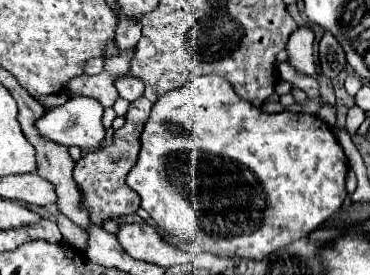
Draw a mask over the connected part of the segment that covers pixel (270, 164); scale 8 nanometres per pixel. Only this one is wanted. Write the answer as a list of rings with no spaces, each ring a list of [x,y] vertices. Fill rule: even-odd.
[[[199,76],[195,80],[191,80],[189,84],[185,84],[183,88],[171,90],[165,96],[161,96],[153,110],[151,116],[145,124],[145,130],[141,134],[141,152],[139,152],[139,160],[137,164],[131,168],[131,172],[127,174],[127,184],[141,196],[141,208],[149,212],[151,220],[157,224],[157,228],[169,236],[179,238],[181,242],[195,242],[201,246],[201,250],[211,252],[215,256],[221,258],[265,258],[267,254],[307,236],[309,232],[313,232],[319,224],[323,224],[331,214],[335,214],[339,210],[339,206],[343,204],[347,190],[345,190],[345,174],[347,174],[347,158],[343,154],[343,148],[339,146],[339,142],[335,140],[335,136],[331,134],[331,128],[327,122],[323,122],[319,116],[311,116],[311,114],[291,114],[291,112],[281,112],[281,114],[267,114],[261,112],[259,108],[255,108],[251,102],[245,102],[241,98],[237,98],[237,94],[233,92],[233,86],[229,82],[225,82],[225,78],[217,78],[217,76]],[[171,126],[179,126],[183,132],[175,134],[171,132]]]

